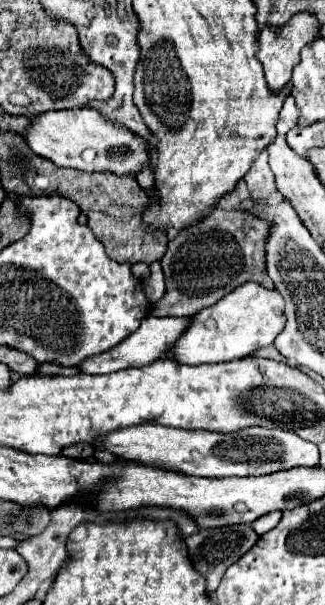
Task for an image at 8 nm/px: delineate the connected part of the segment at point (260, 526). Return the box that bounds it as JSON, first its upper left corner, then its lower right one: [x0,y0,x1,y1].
[253,513,281,535]

